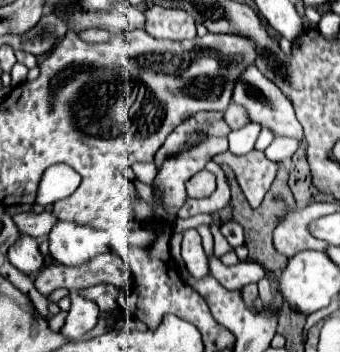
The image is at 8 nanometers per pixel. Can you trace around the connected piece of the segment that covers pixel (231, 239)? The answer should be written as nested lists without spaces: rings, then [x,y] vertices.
[[[231,222],[231,228],[227,230],[227,226],[223,226],[223,236],[227,238],[227,242],[237,248],[239,244],[243,244],[243,228],[237,226],[237,222]]]

